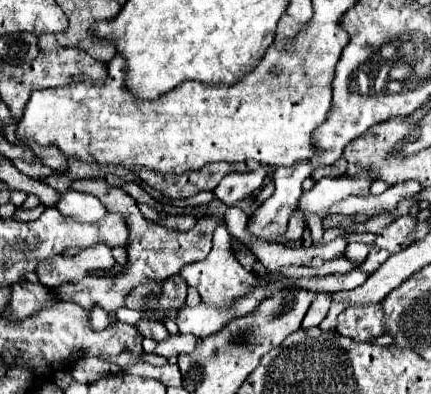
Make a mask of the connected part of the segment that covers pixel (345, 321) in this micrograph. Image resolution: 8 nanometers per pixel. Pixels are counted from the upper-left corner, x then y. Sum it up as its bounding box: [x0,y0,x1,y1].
[337,303,385,341]

